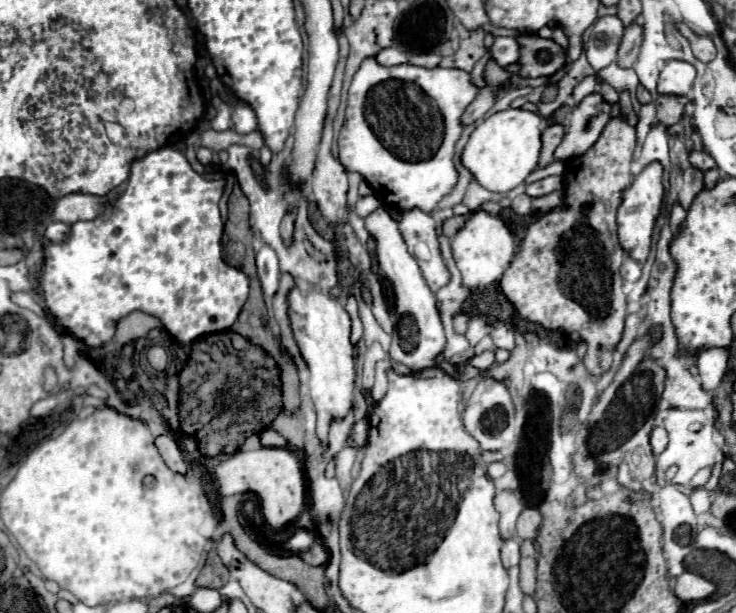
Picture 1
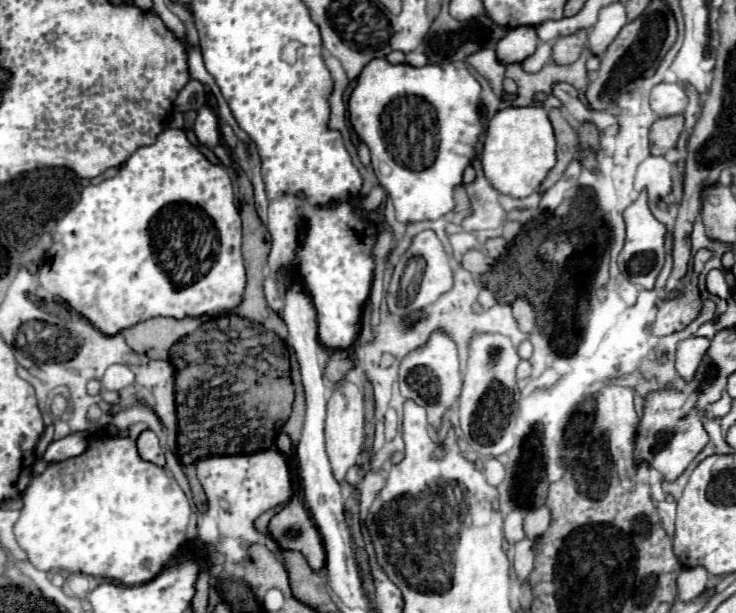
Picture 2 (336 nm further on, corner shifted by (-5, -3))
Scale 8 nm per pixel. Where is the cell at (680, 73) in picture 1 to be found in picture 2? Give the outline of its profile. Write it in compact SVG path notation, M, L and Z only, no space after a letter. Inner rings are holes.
M666 82L654 86L650 92L650 104L658 116L682 114L688 104L686 86L684 84L666 84Z

